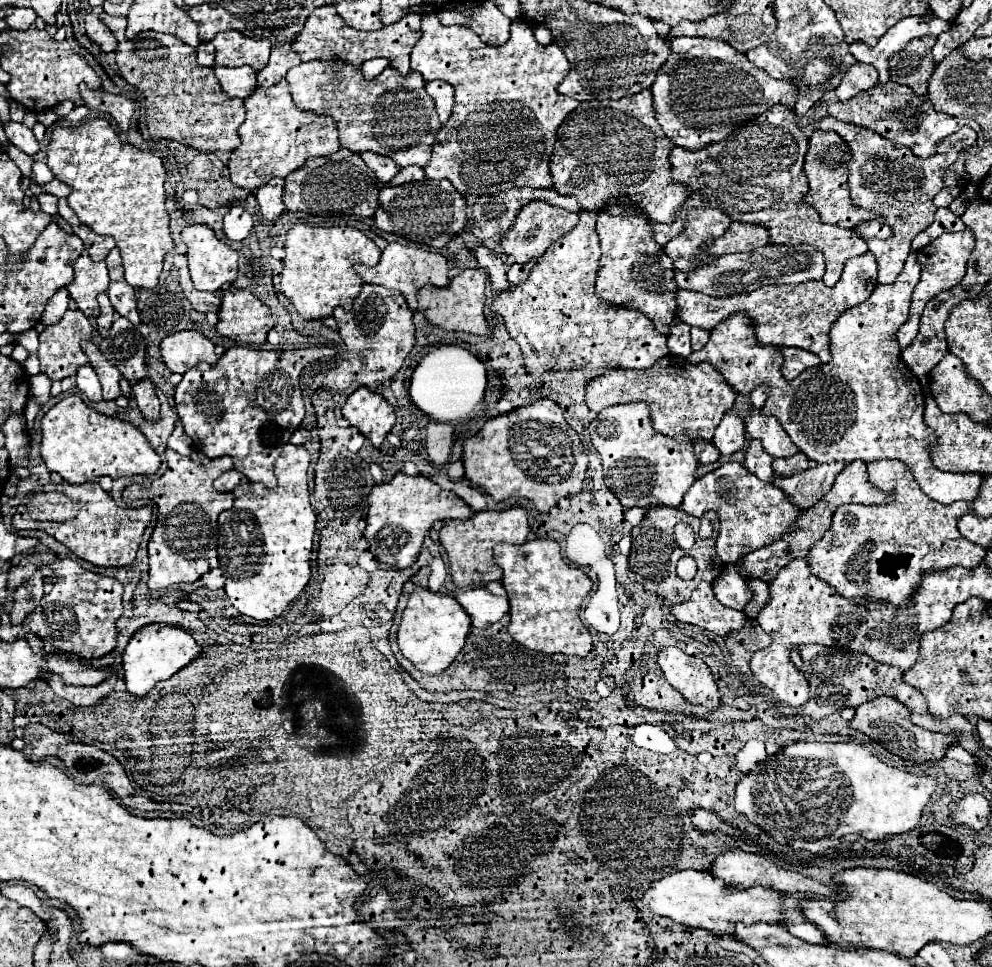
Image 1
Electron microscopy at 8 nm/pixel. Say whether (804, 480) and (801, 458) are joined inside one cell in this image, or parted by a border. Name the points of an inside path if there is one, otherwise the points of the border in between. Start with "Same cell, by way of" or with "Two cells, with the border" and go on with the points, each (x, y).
Two cells, with the border (774, 474), (791, 476), (797, 474), (799, 471), (808, 469), (808, 467)

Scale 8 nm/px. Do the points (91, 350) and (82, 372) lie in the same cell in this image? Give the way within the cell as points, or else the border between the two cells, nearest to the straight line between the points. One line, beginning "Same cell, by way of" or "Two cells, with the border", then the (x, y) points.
Two cells, with the border (88, 364), (90, 364), (91, 367), (93, 367), (95, 373), (97, 374), (97, 377), (99, 378), (102, 387), (102, 400)

